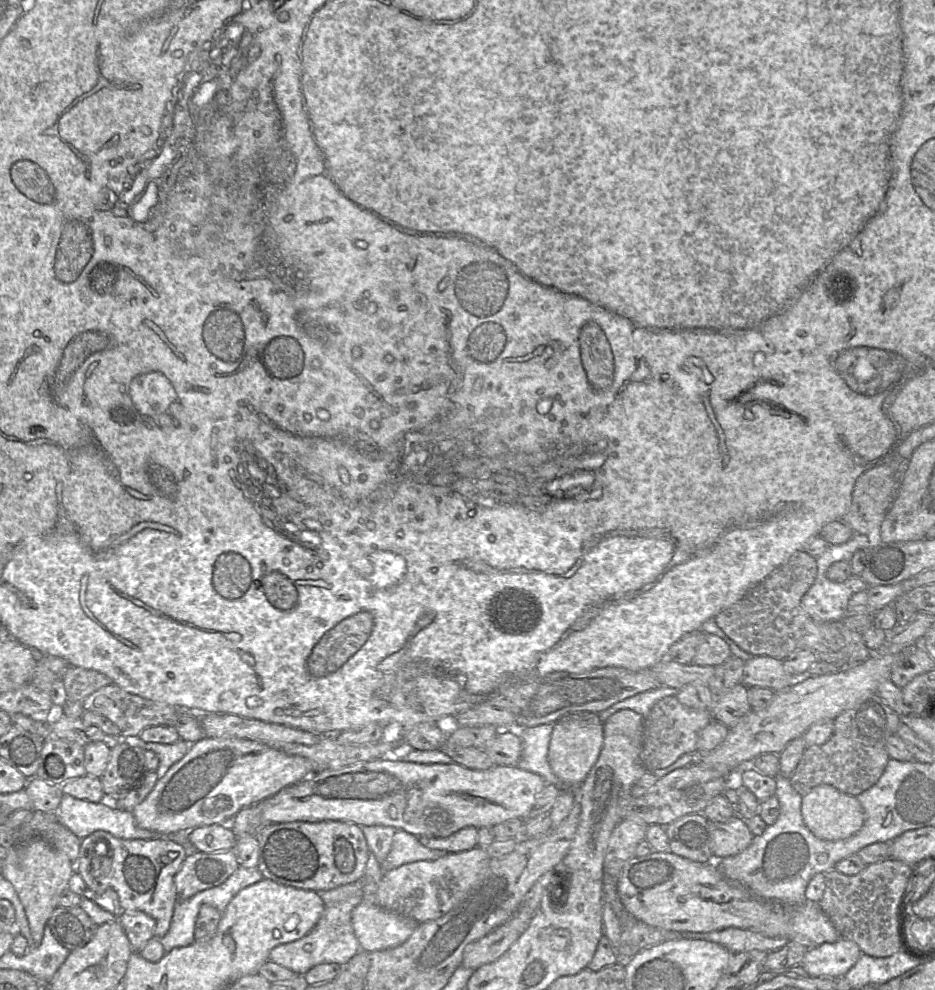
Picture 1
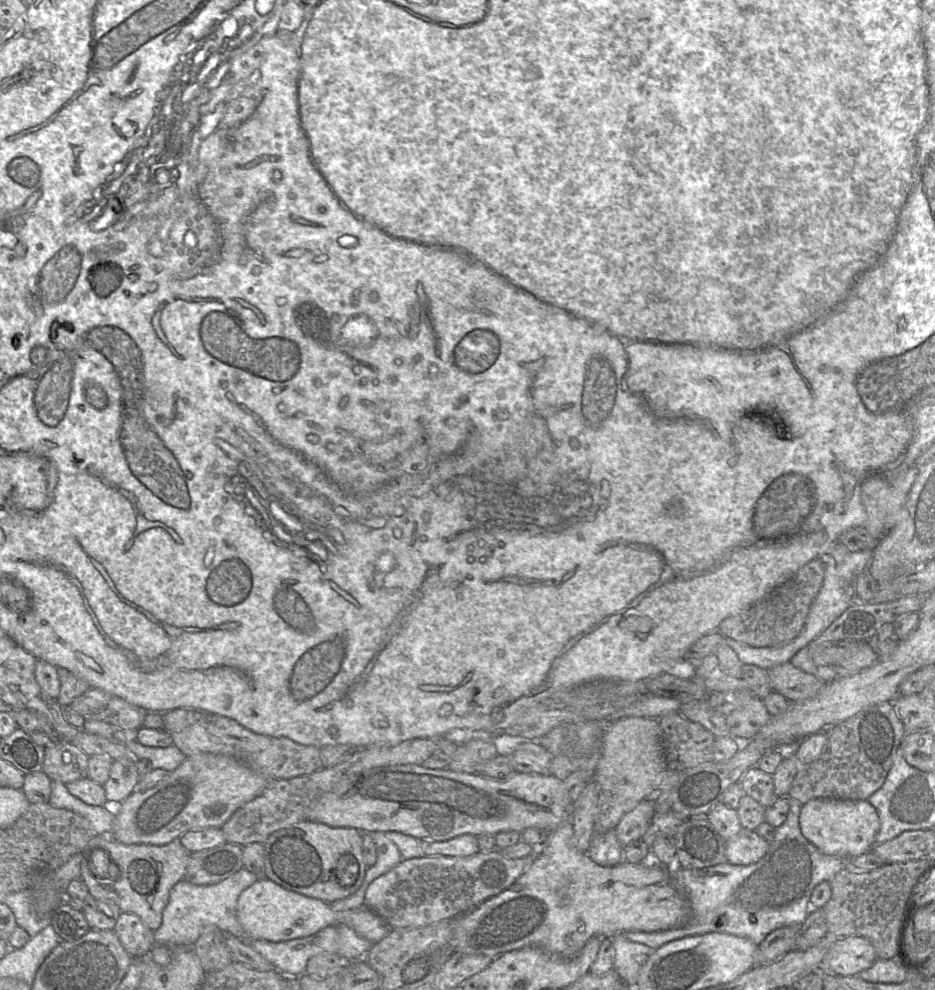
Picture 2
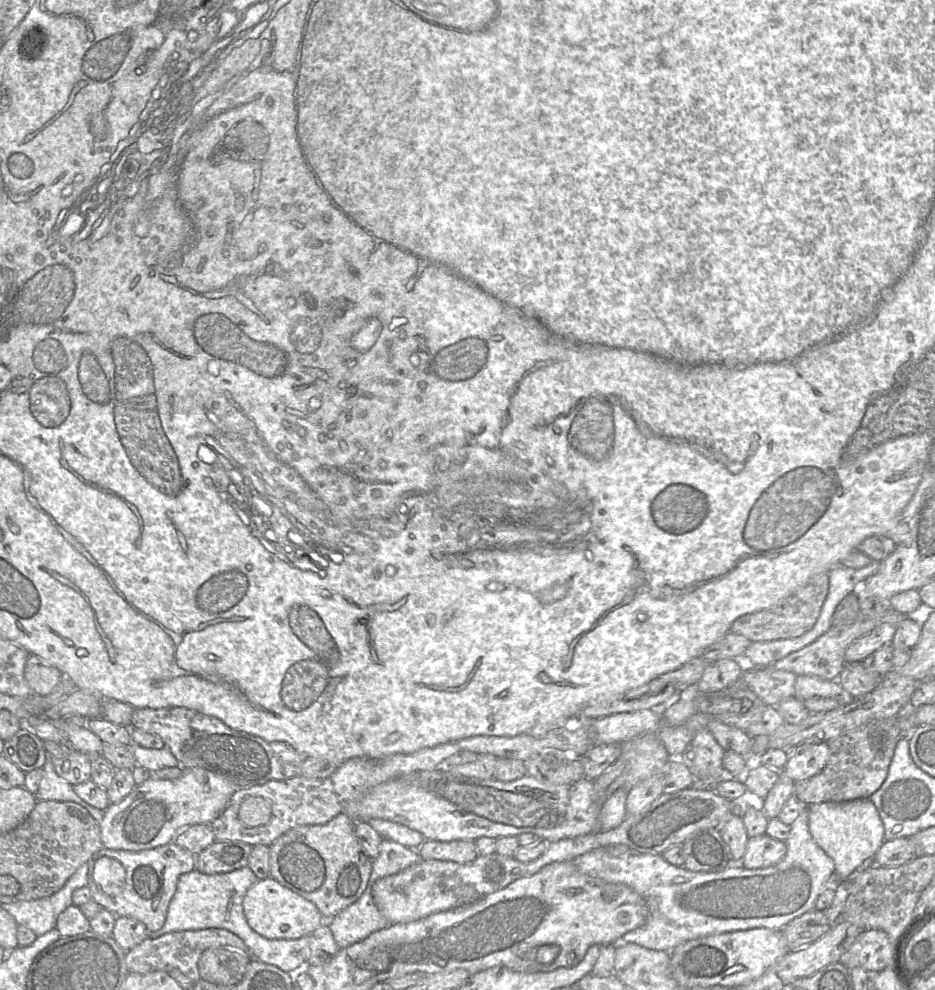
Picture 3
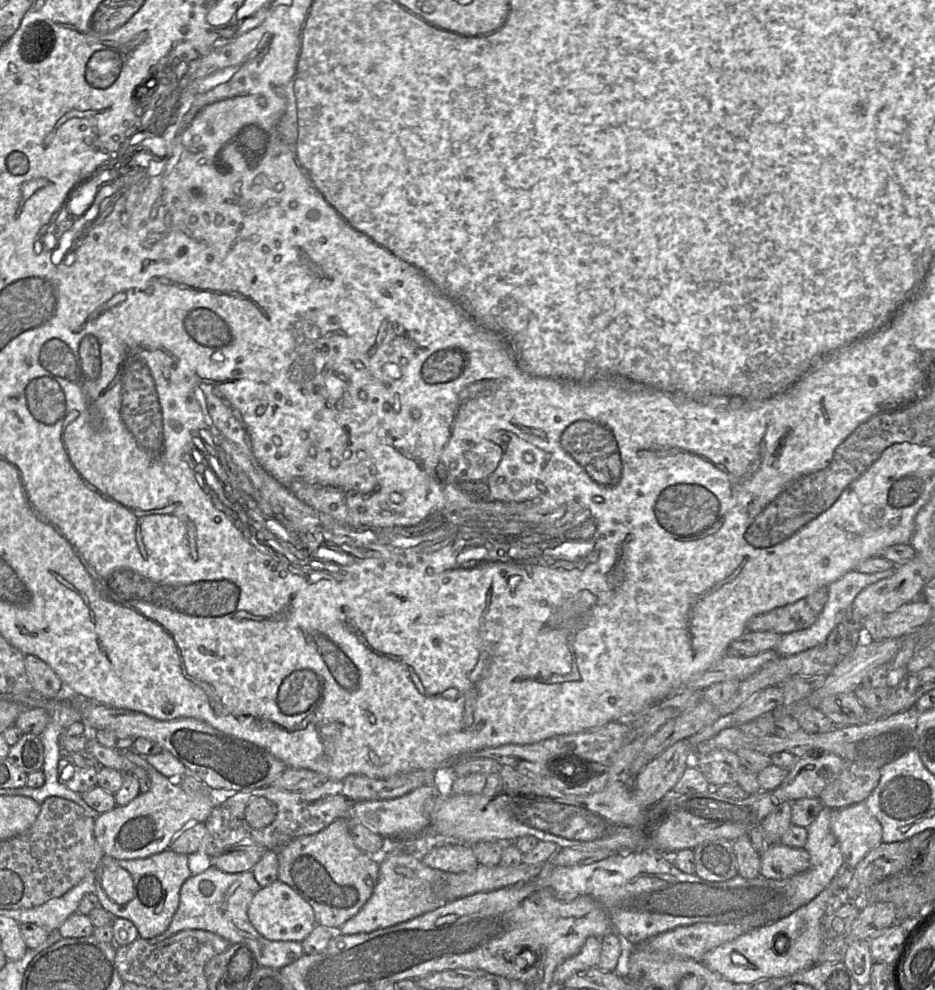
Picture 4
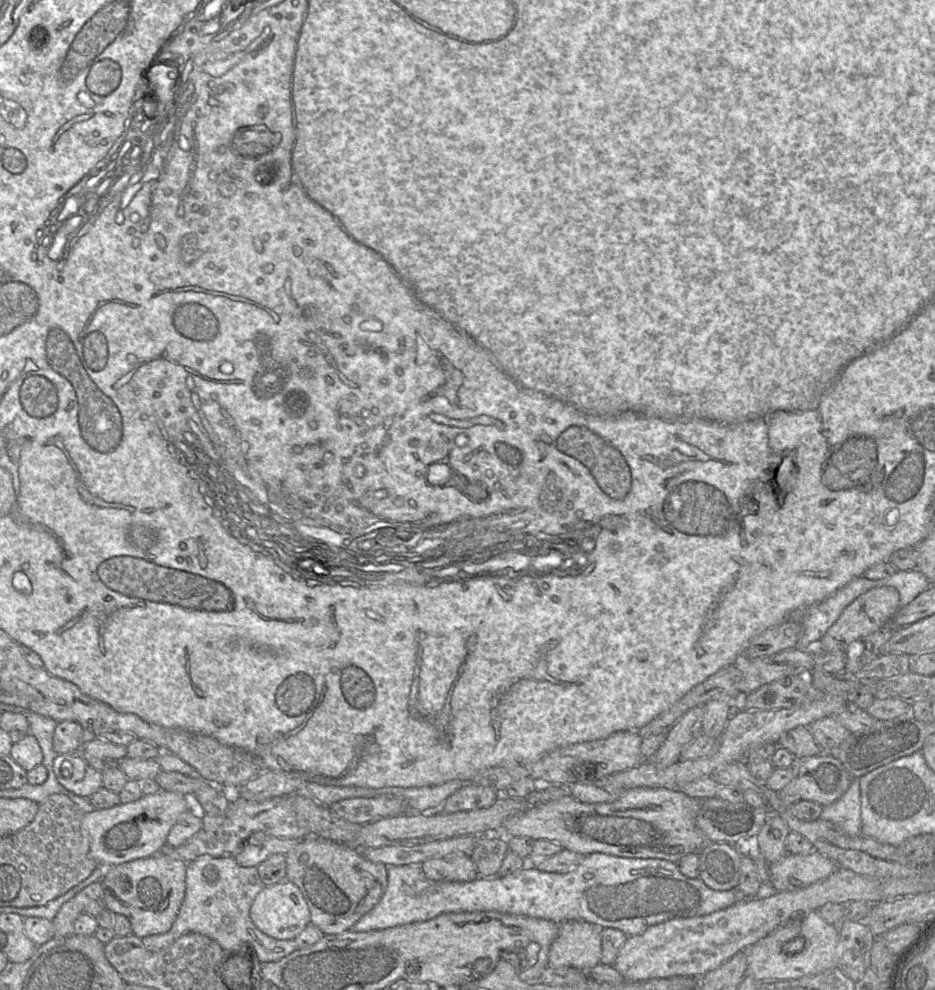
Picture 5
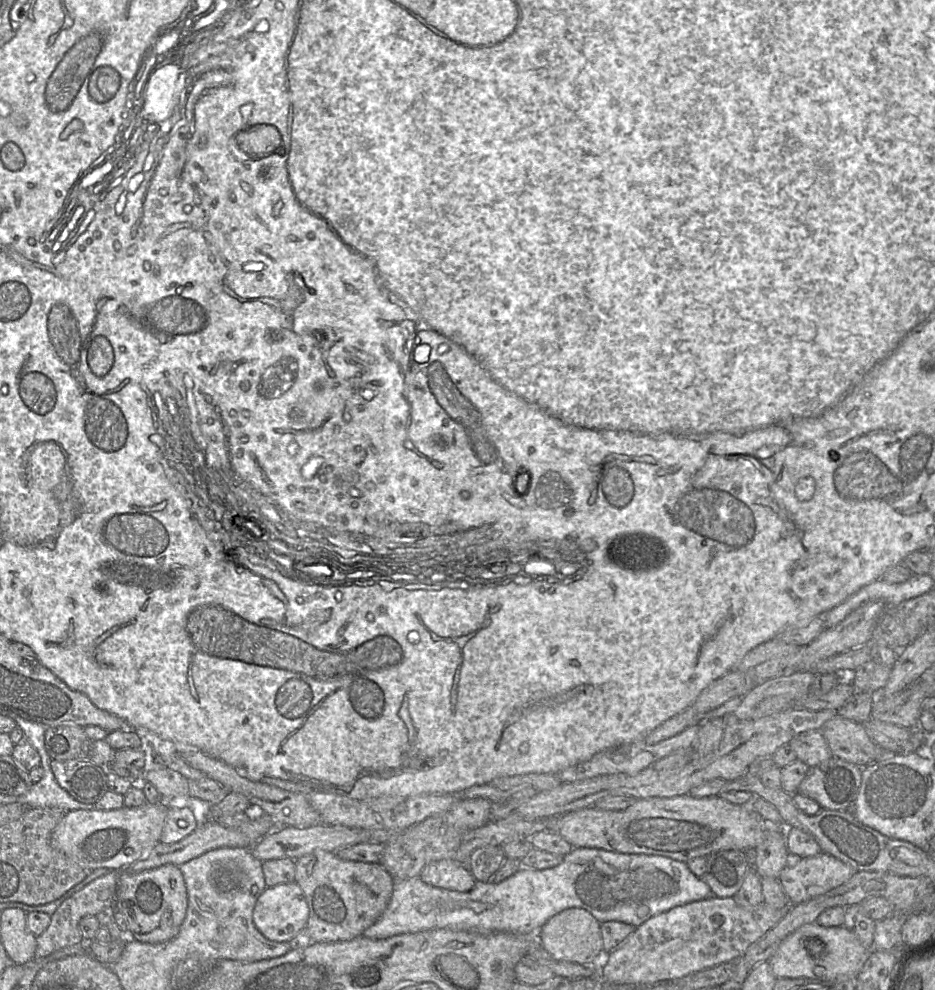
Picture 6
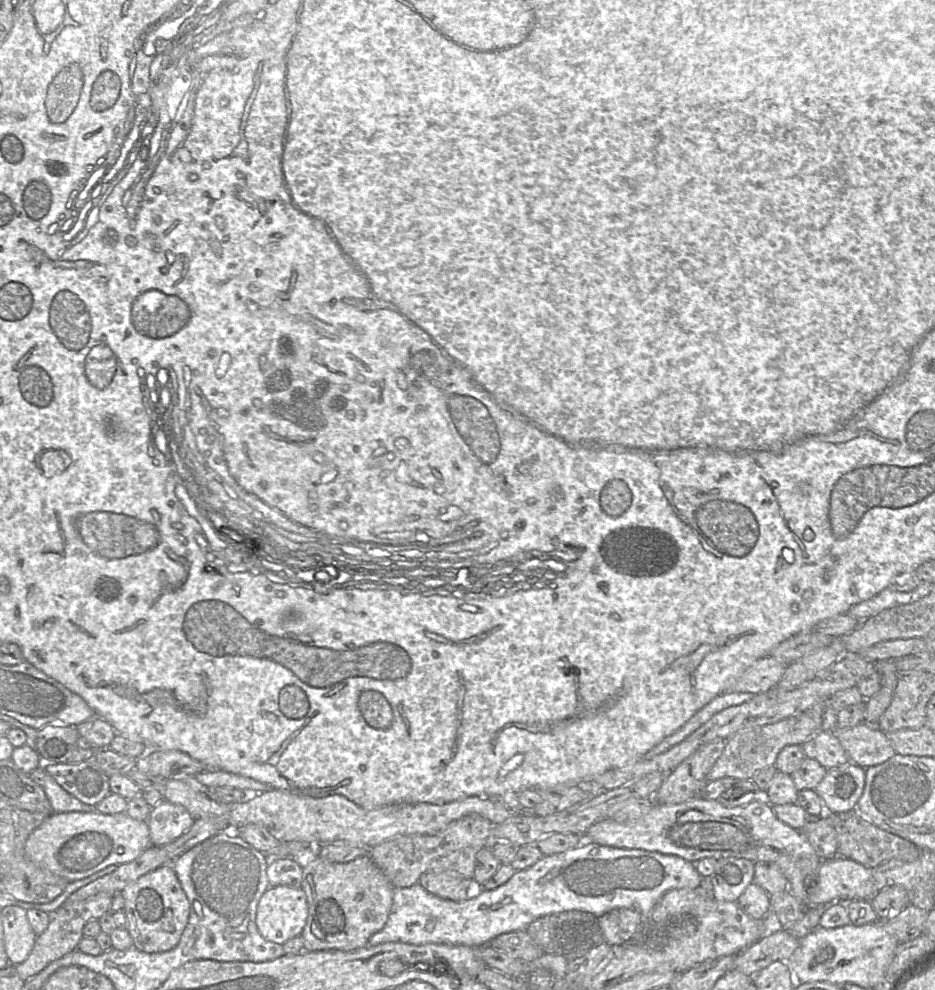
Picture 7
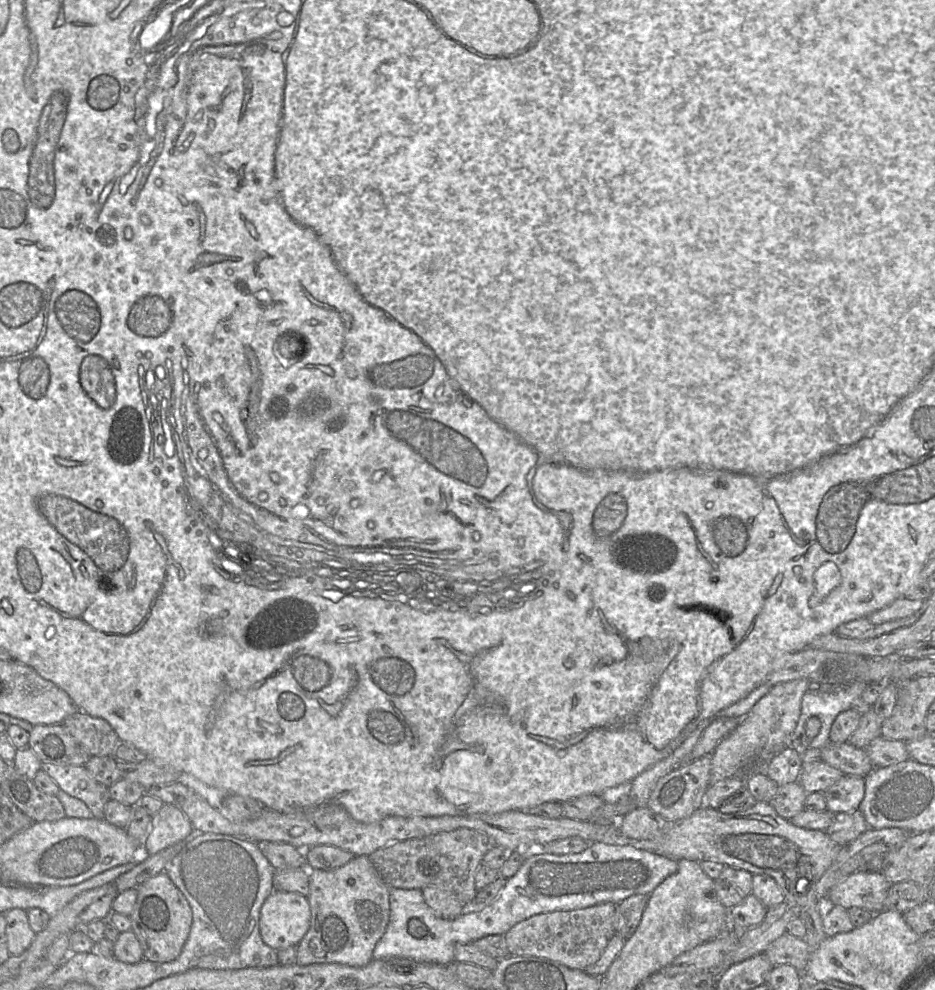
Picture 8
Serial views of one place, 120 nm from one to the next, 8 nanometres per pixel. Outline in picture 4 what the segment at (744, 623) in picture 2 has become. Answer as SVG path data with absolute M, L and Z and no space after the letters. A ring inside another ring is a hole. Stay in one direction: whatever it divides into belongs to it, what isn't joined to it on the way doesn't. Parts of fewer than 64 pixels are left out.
M821 587L794 603L753 616L747 622L747 631L788 634L806 629L817 620L827 598L828 587Z

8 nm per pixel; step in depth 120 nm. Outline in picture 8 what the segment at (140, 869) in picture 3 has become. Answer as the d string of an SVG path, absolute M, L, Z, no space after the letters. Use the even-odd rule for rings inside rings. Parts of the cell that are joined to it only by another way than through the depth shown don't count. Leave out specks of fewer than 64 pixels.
M164 871L147 879L137 889L137 899L129 915L130 930L142 947L143 957L161 963L175 960L182 951L192 924L192 911L187 899Z

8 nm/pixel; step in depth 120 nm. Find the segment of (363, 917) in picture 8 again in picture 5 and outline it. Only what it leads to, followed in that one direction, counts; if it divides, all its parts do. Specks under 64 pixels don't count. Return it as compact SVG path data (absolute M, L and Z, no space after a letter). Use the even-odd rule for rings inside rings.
M308 836L288 851L286 880L301 891L310 911L310 925L317 927L324 936L349 931L366 913L381 900L388 886L387 866L368 860L360 850L322 837Z

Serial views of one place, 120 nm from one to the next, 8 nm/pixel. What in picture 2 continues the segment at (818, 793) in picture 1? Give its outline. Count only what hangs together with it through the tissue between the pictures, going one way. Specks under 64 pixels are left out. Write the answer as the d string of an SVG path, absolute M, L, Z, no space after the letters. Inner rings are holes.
M816 798L802 805L799 817L802 835L822 853L854 858L871 851L880 828L876 809L867 800Z

